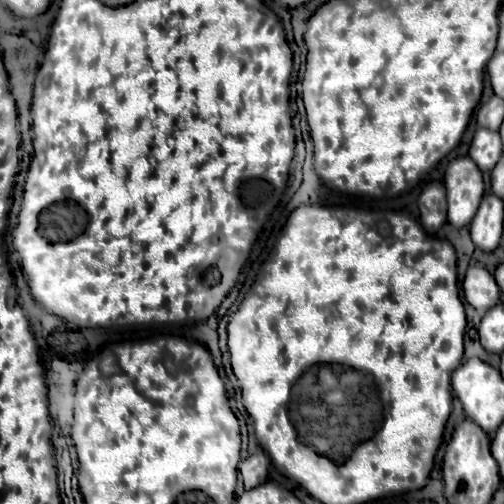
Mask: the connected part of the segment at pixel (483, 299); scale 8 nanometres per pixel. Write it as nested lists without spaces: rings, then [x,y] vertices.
[[[471,266],[467,270],[463,280],[463,292],[467,302],[479,314],[485,314],[491,306],[499,302],[499,286],[483,266]]]

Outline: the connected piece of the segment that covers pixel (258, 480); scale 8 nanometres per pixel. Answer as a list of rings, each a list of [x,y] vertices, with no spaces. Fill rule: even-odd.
[[[263,450],[239,462],[239,474],[245,482],[245,488],[255,488],[263,484],[267,480],[267,472],[269,472],[269,456]]]

